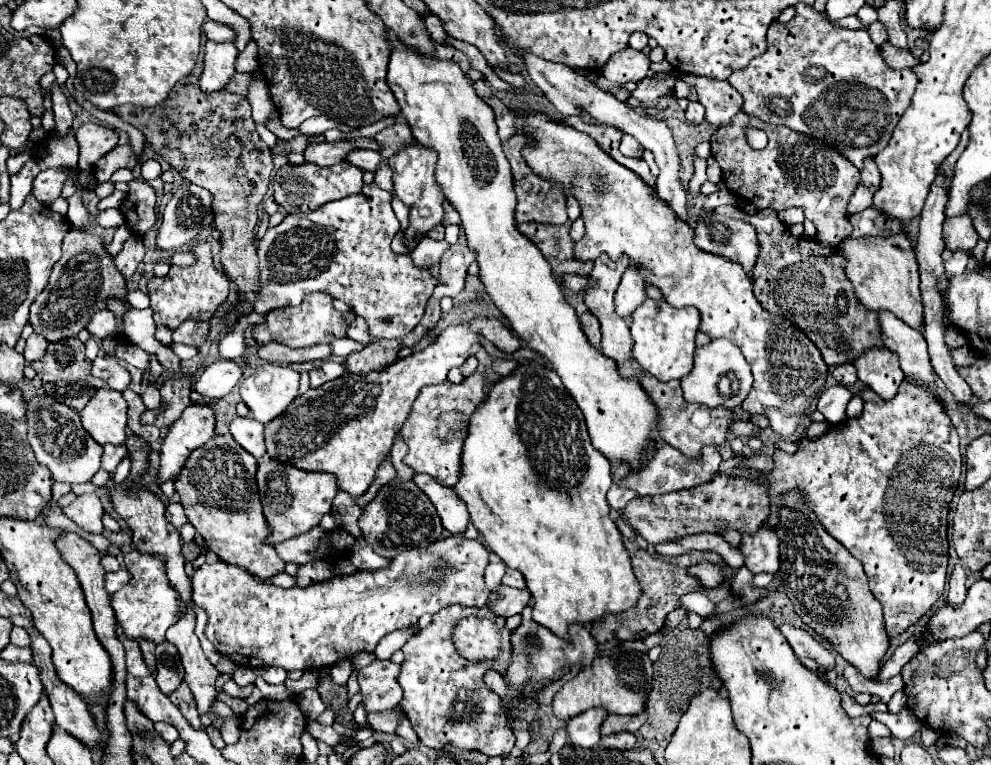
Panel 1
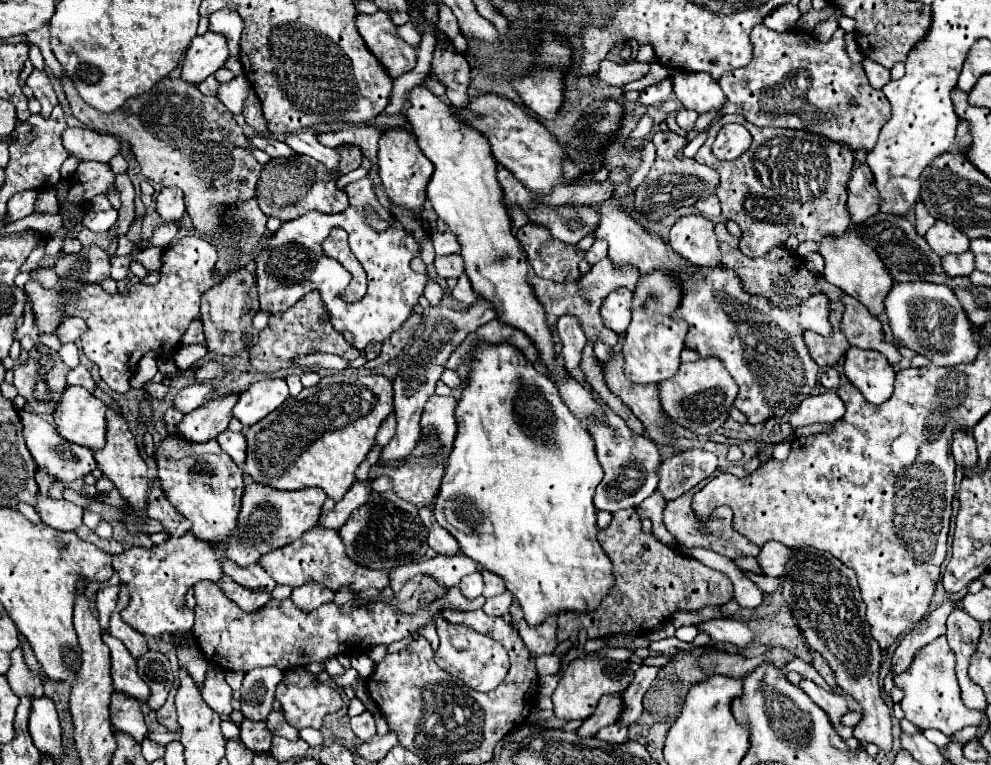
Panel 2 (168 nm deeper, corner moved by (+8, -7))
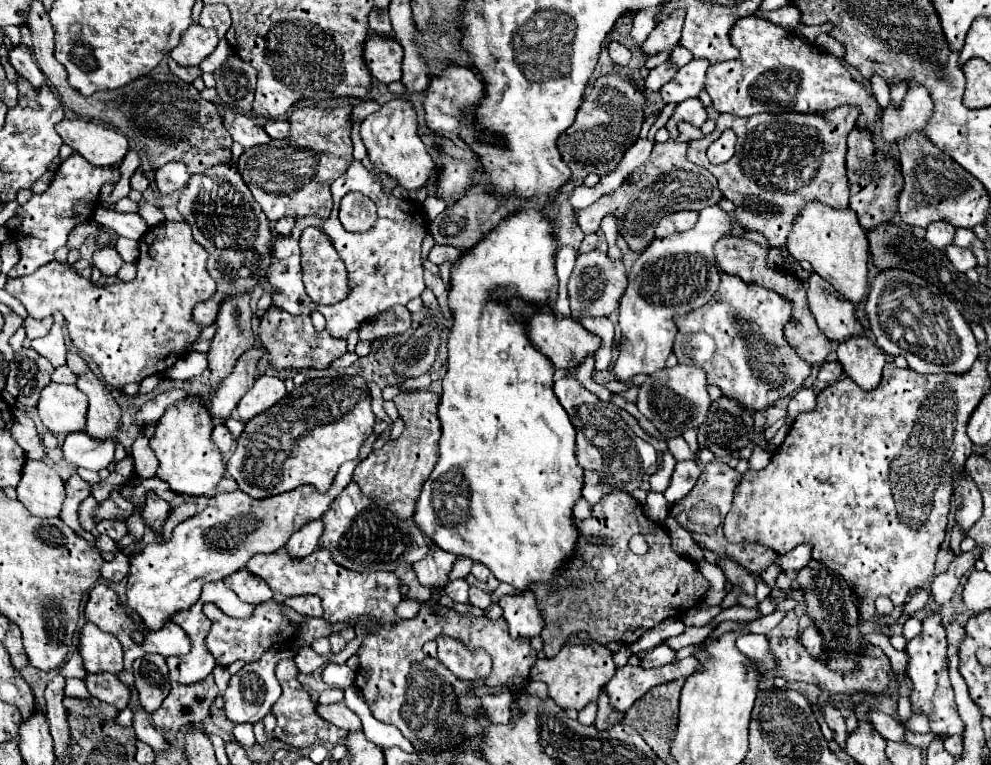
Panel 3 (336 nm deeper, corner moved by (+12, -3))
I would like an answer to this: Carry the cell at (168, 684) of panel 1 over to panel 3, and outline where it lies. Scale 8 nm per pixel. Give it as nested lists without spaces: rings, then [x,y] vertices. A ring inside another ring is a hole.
[[[144,655],[136,659],[134,677],[136,677],[134,687],[138,689],[140,705],[148,713],[154,713],[162,705],[166,695],[170,693],[170,677],[168,677],[166,659],[160,655]]]

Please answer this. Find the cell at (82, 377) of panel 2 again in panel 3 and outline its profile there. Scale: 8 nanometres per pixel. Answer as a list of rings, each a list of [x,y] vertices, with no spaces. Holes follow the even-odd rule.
[[[62,365],[62,367],[54,369],[54,373],[52,373],[52,381],[54,383],[70,383],[70,385],[74,385],[76,379],[78,379],[76,373],[72,373],[68,365]]]

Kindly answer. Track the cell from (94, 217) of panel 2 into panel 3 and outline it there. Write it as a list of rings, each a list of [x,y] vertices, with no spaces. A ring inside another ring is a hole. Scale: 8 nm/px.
[[[98,207],[94,211],[94,219],[106,229],[114,231],[116,235],[128,237],[128,239],[140,239],[148,229],[146,221],[138,213],[116,213],[116,211],[106,211]]]

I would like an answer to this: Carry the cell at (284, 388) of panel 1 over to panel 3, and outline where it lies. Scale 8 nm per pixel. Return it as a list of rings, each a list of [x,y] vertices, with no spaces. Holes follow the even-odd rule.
[[[262,375],[240,399],[240,403],[236,407],[236,417],[242,421],[250,421],[258,413],[264,413],[266,409],[270,409],[272,405],[282,401],[284,395],[286,395],[286,387],[284,387],[282,379]]]

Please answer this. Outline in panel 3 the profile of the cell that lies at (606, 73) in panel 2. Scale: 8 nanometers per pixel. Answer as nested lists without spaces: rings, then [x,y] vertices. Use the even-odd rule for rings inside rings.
[[[676,9],[672,11],[672,15],[668,15],[668,19],[656,23],[656,27],[652,29],[652,33],[642,45],[644,53],[654,55],[662,49],[674,49],[680,41],[682,23],[684,23],[684,9]]]

